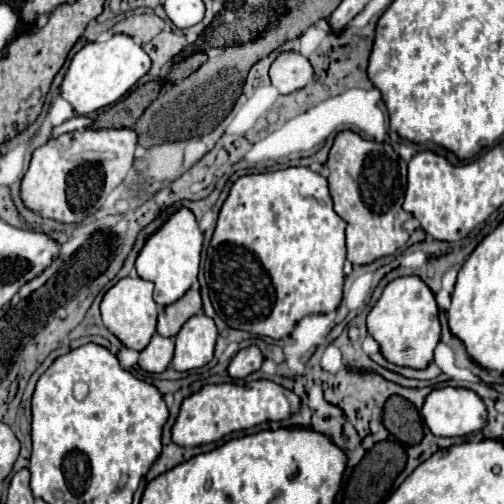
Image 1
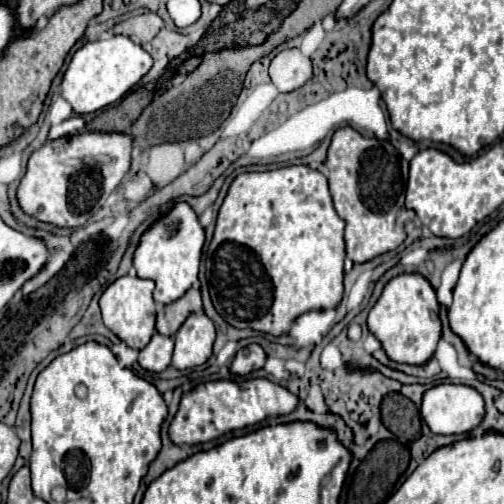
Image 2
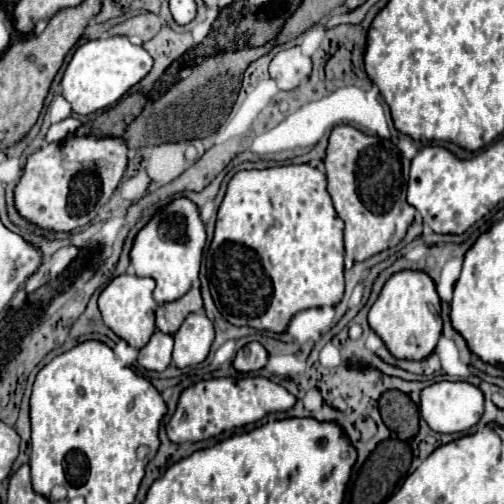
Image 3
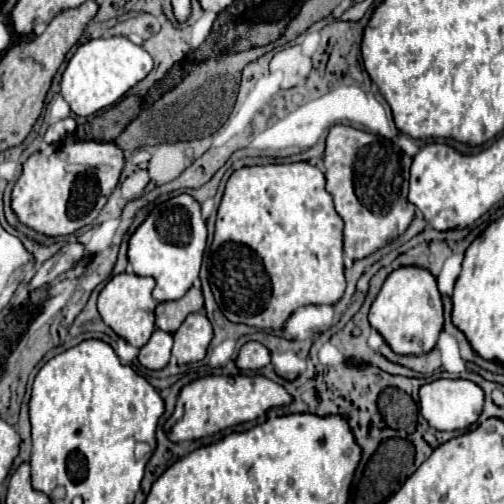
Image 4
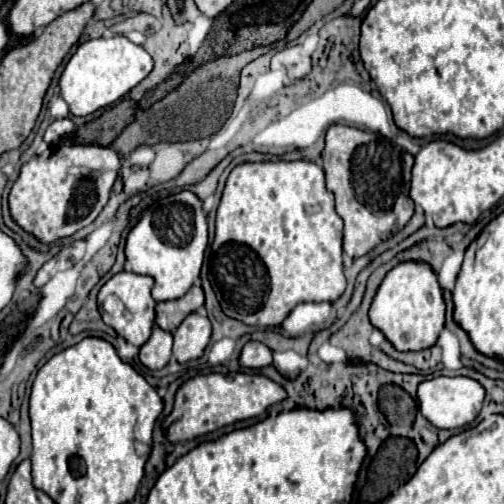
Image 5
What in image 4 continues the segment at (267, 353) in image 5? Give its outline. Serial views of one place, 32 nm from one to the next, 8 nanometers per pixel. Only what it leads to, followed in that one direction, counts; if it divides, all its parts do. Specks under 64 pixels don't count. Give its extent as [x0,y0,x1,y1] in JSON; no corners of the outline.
[236,342,270,370]

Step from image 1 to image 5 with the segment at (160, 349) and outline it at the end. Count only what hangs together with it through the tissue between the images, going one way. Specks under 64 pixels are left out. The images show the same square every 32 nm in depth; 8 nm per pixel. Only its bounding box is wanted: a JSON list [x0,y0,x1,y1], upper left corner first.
[140,326,172,370]

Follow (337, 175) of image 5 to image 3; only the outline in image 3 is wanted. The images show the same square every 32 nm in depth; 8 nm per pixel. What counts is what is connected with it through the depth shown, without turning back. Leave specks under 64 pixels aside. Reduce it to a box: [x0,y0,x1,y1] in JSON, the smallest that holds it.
[324,126,416,260]

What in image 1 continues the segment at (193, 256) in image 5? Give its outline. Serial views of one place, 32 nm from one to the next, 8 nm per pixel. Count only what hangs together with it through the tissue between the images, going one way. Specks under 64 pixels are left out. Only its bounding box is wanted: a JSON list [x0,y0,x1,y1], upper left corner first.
[136,206,204,306]

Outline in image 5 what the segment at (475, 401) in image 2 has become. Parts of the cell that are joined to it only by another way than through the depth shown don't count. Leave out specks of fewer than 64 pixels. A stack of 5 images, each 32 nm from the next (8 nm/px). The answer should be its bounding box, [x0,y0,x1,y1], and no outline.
[418,376,484,428]

